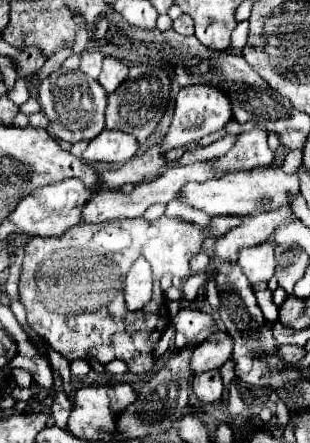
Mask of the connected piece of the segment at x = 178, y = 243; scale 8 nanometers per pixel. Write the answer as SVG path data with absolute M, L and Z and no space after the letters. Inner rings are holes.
M143 218L133 220L111 220L105 224L77 224L63 236L53 238L29 238L25 244L25 258L21 266L19 296L27 310L27 322L31 328L61 356L67 360L87 360L97 358L101 364L107 364L115 358L123 360L133 374L147 374L153 370L155 358L153 350L161 340L169 314L165 306L163 290L159 288L159 278L155 278L153 298L141 310L129 312L123 300L123 280L127 270L139 256L145 256L153 266L153 272L175 272L175 276L189 276L189 260L201 252L201 242L205 236L195 224L187 224L181 218L159 218L147 222Z

